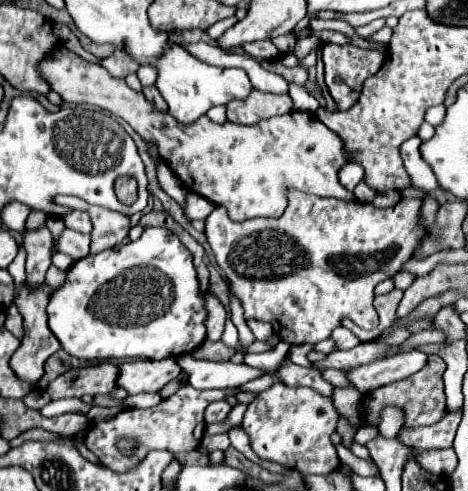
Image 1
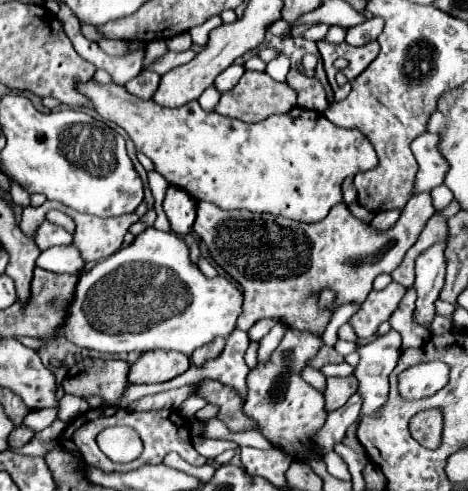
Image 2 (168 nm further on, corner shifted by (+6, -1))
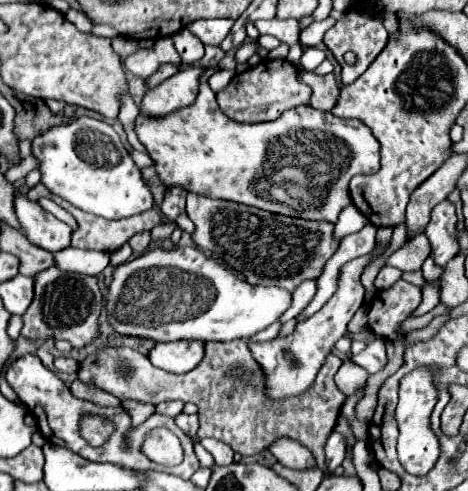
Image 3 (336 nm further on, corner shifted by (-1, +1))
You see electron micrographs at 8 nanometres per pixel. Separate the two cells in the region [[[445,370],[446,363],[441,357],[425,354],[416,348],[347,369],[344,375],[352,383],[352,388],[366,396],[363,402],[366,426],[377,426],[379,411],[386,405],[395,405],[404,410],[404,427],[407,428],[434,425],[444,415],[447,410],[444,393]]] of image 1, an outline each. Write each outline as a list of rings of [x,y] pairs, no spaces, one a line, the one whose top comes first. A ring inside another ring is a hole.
[[[420,349],[406,352],[400,351],[392,357],[384,357],[379,361],[359,365],[344,371],[345,378],[352,383],[352,388],[357,389],[363,396],[378,387],[396,383],[411,377],[423,369],[428,361],[428,354]]]
[[[428,354],[428,361],[423,369],[396,383],[391,383],[382,387],[378,387],[371,393],[368,393],[364,406],[364,422],[366,426],[377,426],[378,415],[381,409],[386,405],[399,406],[404,410],[404,427],[434,425],[440,421],[440,417],[444,415],[446,406],[446,398],[444,393],[444,373],[446,363],[441,357]]]

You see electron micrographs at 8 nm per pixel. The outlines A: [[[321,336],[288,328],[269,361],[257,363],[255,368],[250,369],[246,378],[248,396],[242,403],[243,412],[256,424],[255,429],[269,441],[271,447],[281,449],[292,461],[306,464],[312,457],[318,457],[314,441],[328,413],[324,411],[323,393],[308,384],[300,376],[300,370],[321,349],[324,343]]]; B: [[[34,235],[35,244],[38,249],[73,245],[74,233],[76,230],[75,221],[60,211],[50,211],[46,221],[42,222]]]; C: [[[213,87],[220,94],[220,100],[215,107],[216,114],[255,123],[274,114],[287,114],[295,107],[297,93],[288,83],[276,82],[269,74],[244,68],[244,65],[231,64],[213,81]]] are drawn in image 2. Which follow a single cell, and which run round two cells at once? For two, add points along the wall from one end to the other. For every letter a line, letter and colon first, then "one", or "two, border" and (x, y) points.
A: one
B: two, border (46, 221), (60, 225), (73, 234)
C: two, border (245, 68), (237, 83), (220, 95)

